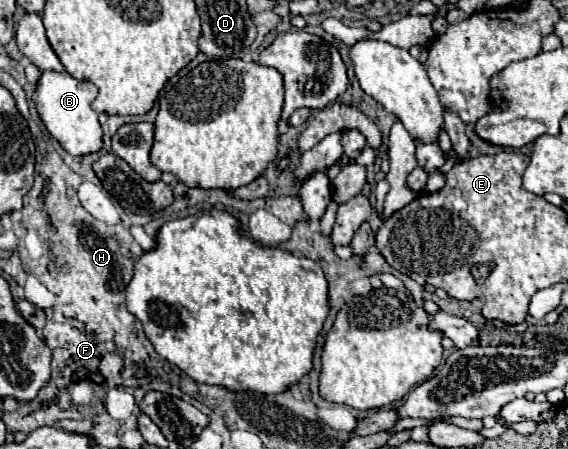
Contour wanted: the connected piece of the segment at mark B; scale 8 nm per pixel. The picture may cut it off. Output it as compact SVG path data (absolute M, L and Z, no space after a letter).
M44 71L34 93L38 113L42 115L46 129L70 155L88 155L102 149L102 127L98 123L98 113L90 107L96 99L98 89L88 81L78 81L72 75Z

